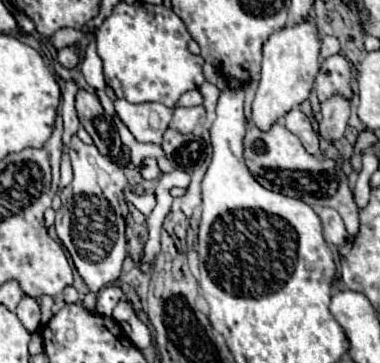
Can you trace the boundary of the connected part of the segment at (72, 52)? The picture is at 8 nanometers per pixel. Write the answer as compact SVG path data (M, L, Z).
M66 47L58 51L58 61L66 67L74 67L78 63L78 47Z

